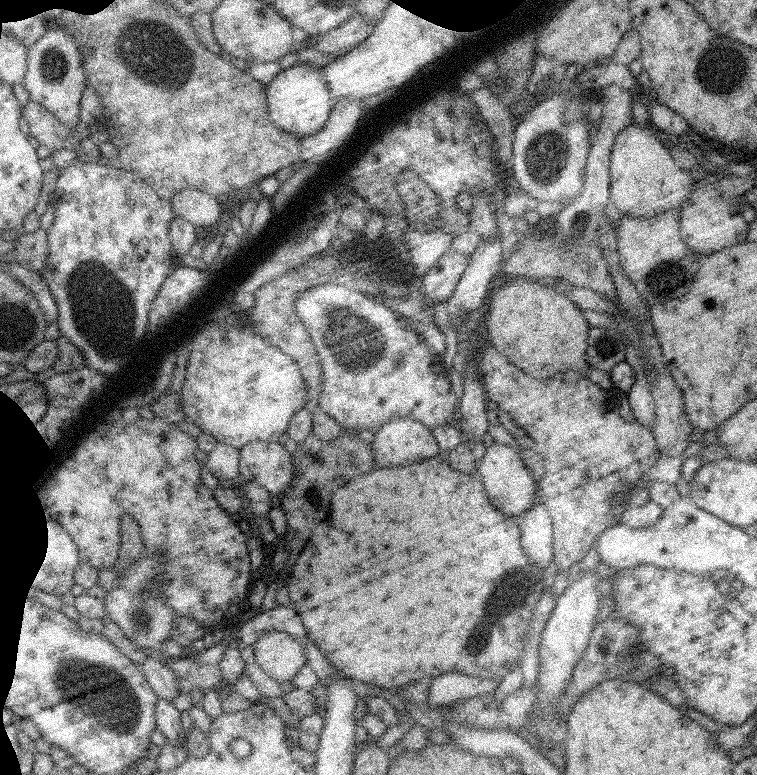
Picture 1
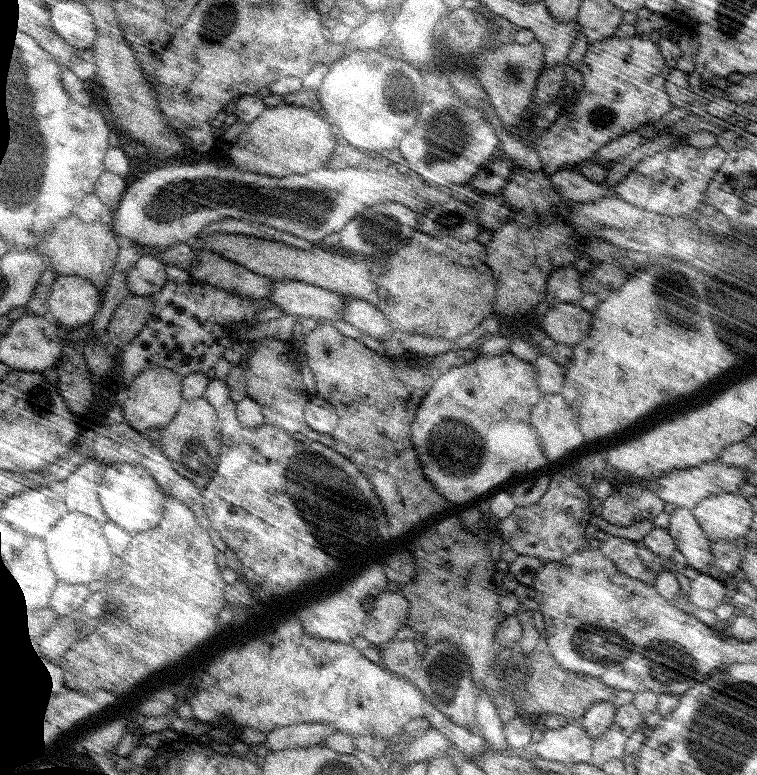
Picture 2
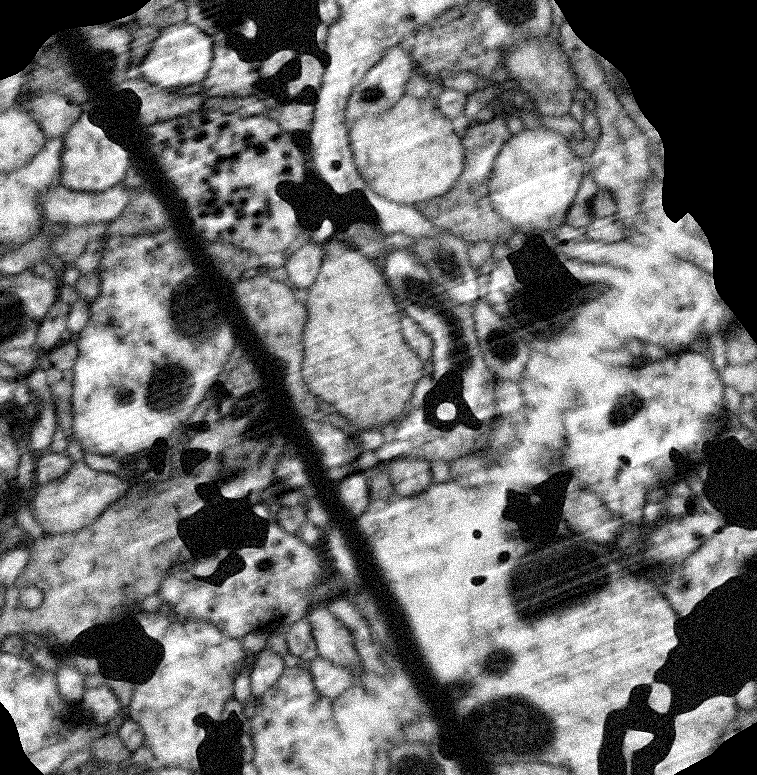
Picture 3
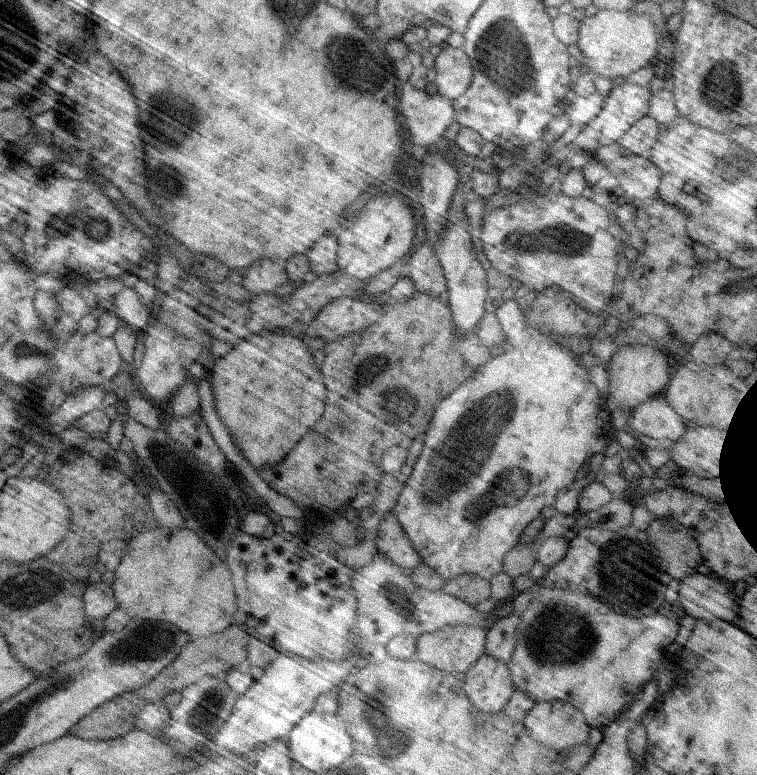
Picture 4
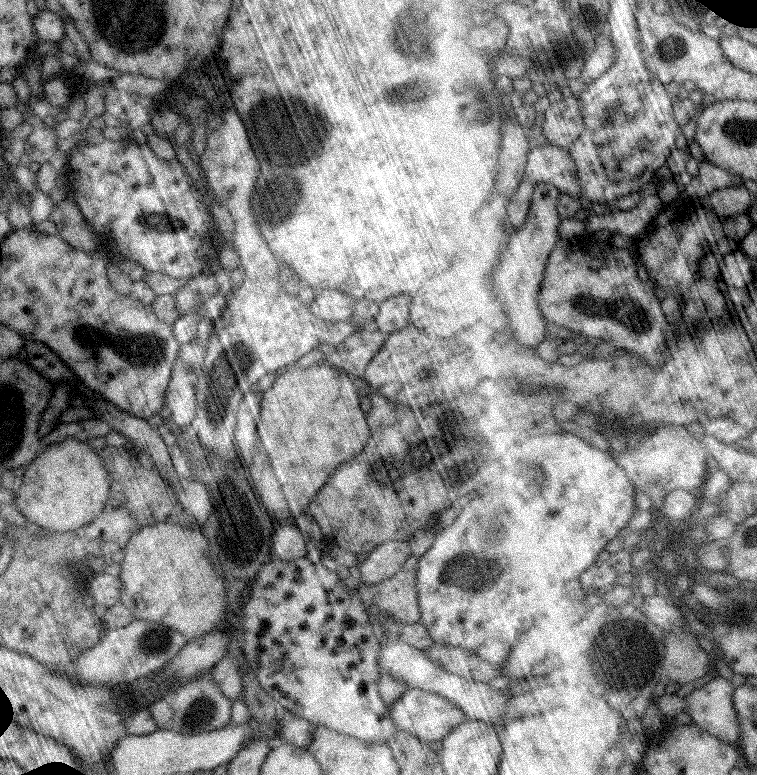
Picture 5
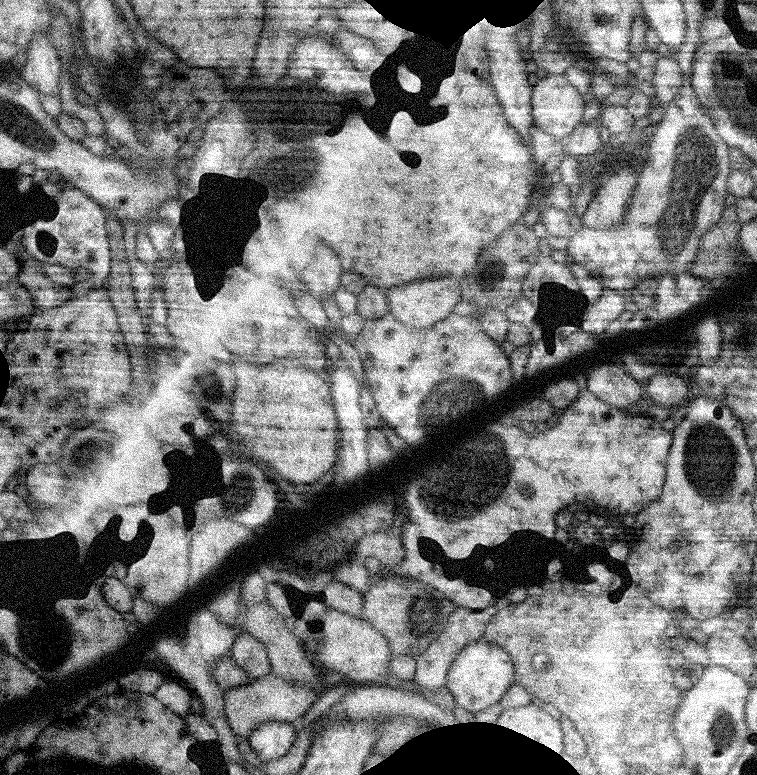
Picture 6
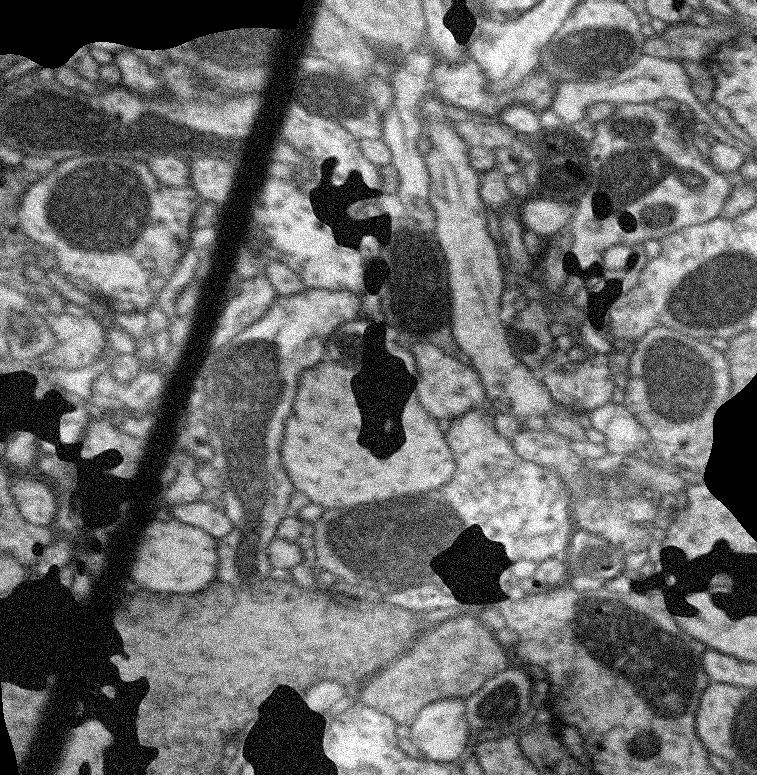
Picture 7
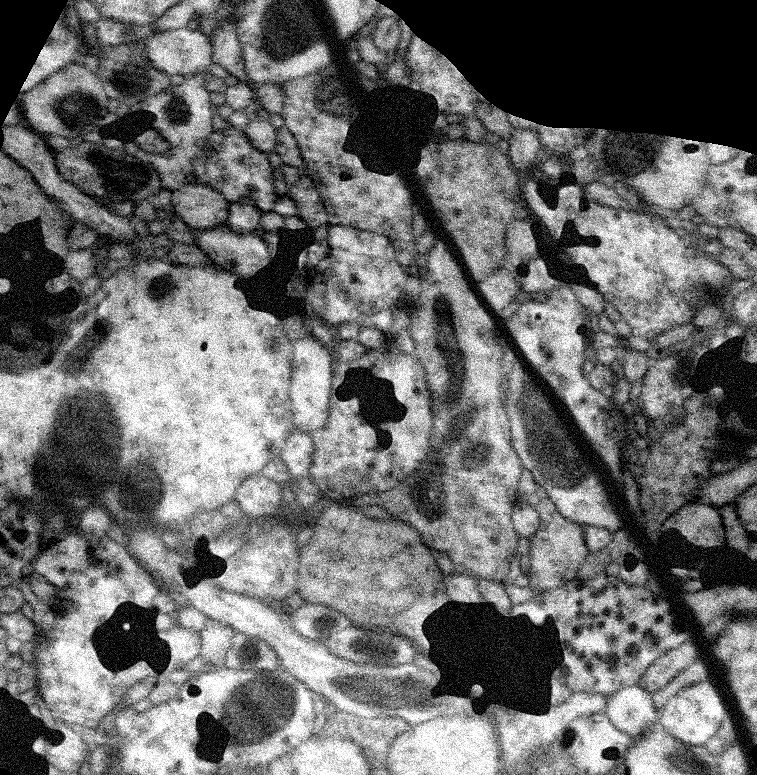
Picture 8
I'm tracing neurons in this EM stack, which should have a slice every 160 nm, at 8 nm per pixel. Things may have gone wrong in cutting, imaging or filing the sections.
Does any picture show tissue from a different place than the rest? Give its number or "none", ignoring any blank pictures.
7

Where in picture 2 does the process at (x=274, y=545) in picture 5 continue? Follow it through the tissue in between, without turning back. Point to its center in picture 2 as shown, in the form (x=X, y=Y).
(x=365, y=318)

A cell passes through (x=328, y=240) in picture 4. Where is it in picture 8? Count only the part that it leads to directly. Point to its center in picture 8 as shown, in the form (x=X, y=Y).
(x=298, y=453)

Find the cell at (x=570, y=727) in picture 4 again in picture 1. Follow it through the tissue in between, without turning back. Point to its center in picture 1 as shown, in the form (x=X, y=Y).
(x=249, y=28)

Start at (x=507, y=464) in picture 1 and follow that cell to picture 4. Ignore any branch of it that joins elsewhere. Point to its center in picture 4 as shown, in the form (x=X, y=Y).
(x=264, y=276)

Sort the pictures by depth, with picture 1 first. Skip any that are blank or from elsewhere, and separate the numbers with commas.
1, 6, 2, 8, 3, 5, 4

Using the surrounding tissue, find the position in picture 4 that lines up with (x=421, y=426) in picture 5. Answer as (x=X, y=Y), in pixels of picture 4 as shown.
(x=371, y=370)

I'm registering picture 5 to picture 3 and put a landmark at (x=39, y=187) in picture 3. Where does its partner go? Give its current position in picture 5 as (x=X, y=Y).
(x=530, y=755)

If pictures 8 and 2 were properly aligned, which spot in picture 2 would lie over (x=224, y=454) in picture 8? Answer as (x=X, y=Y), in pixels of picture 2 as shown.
(x=608, y=341)

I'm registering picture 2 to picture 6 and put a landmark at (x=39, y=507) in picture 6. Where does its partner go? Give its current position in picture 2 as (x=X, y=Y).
(x=354, y=55)

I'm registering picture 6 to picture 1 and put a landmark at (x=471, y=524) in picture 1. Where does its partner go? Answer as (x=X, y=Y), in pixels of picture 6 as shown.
(x=354, y=207)

